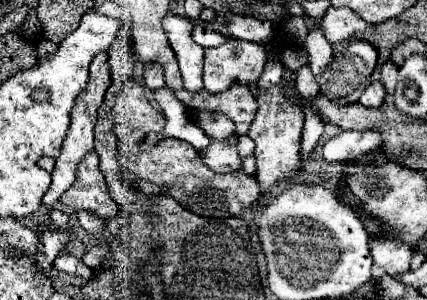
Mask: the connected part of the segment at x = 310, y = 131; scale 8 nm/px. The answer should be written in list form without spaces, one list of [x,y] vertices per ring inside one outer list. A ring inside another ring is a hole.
[[[308,106],[304,108],[304,112],[306,112],[306,122],[304,122],[304,130],[302,130],[302,148],[300,148],[302,162],[306,162],[310,158],[310,152],[314,150],[314,146],[318,144],[322,132],[324,132],[322,122],[316,116],[316,112],[312,112]]]

